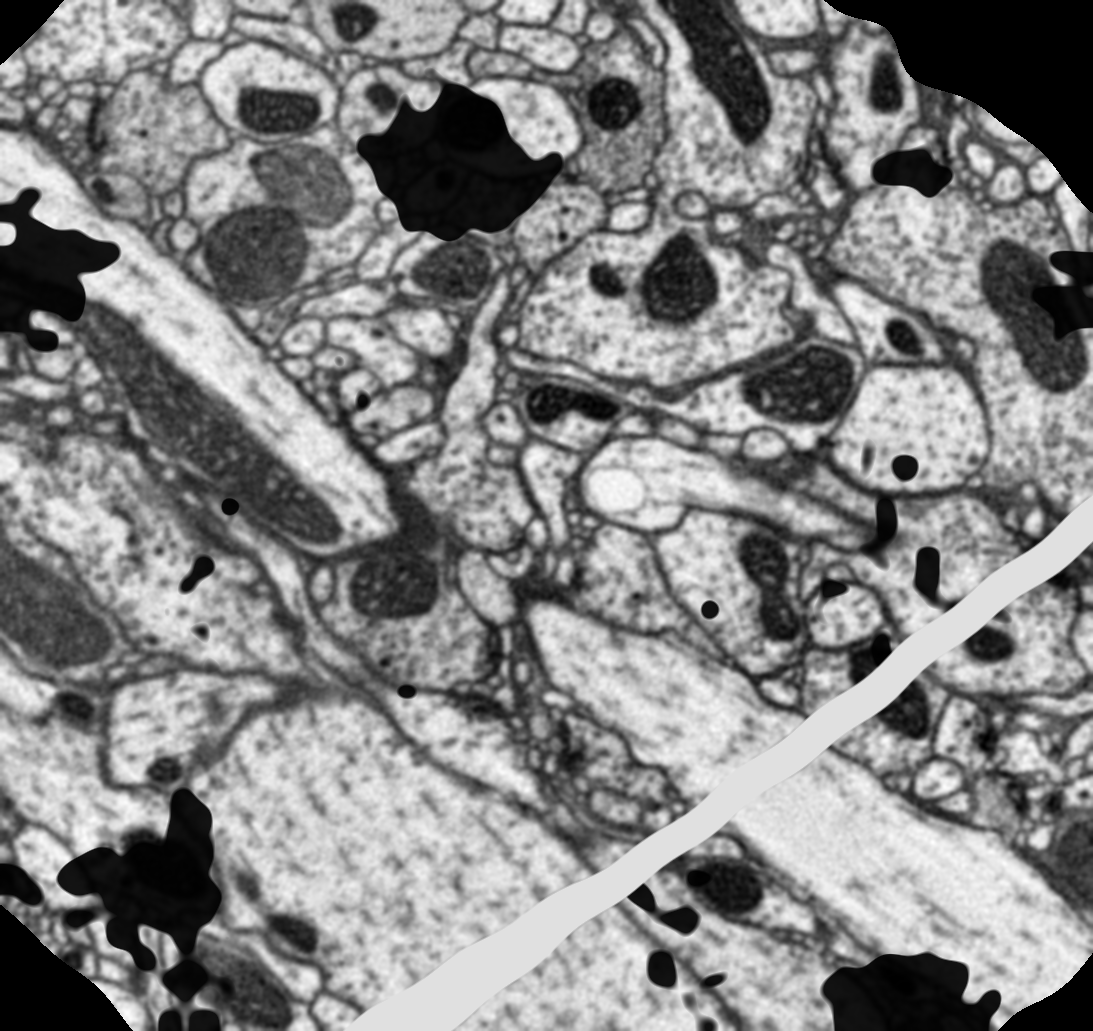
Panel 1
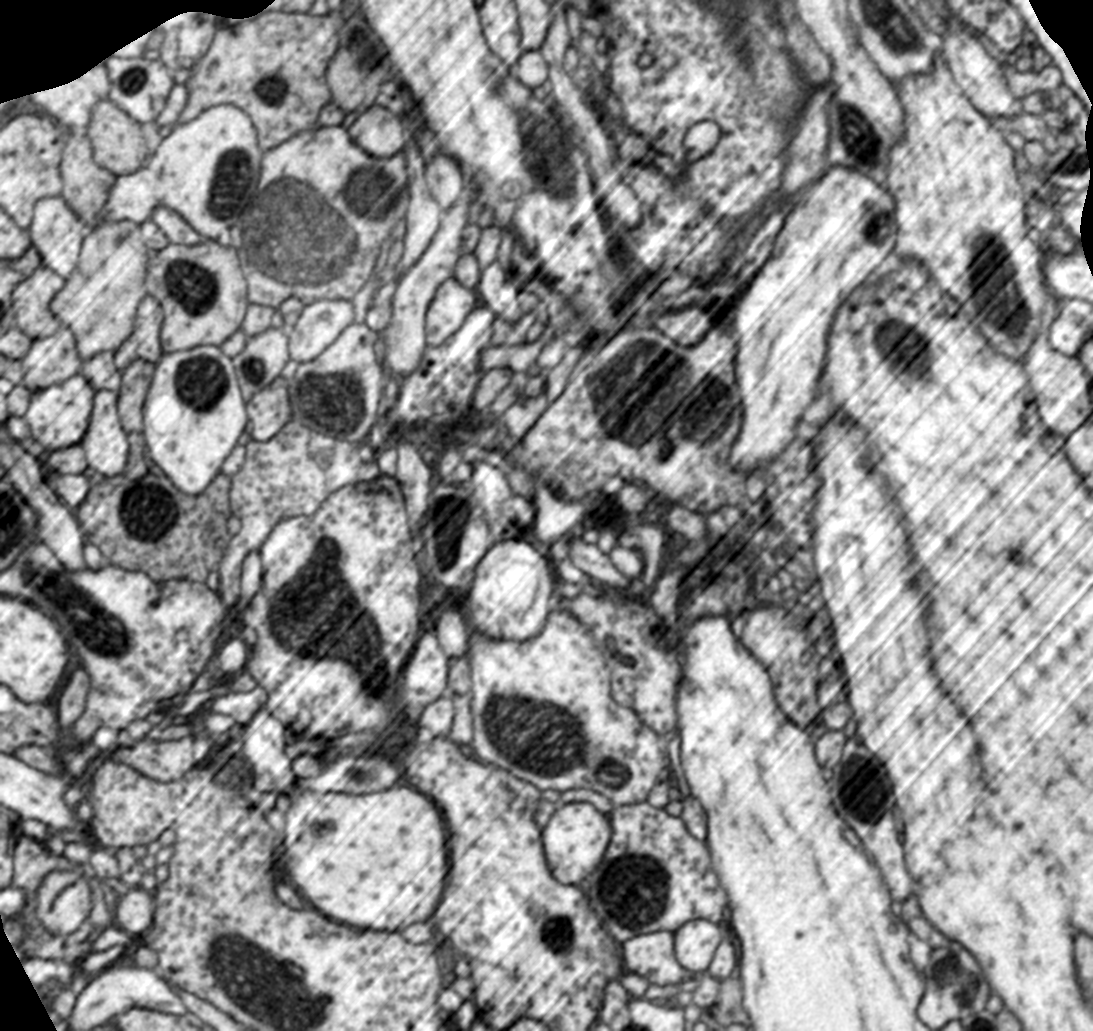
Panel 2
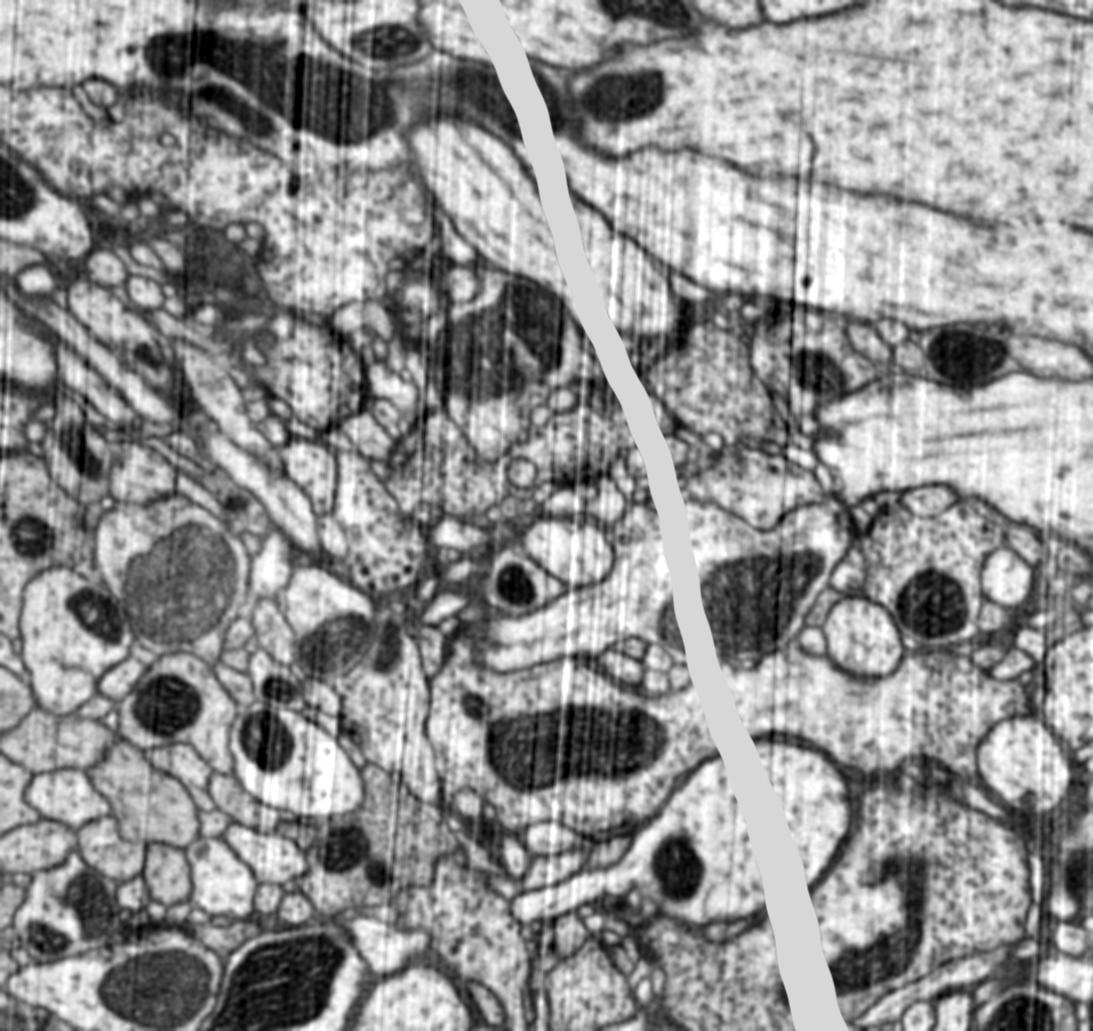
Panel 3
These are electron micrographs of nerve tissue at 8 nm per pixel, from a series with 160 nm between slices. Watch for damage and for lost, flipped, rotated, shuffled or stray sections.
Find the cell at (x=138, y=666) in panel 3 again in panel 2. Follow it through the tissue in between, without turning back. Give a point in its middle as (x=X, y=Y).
(x=178, y=234)

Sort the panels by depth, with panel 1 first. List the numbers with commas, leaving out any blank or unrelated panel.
1, 2, 3

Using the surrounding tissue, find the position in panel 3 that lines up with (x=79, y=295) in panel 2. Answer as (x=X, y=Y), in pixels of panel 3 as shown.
(x=114, y=803)

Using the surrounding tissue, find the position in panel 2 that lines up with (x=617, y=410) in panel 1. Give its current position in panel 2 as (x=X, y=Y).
(x=441, y=577)

